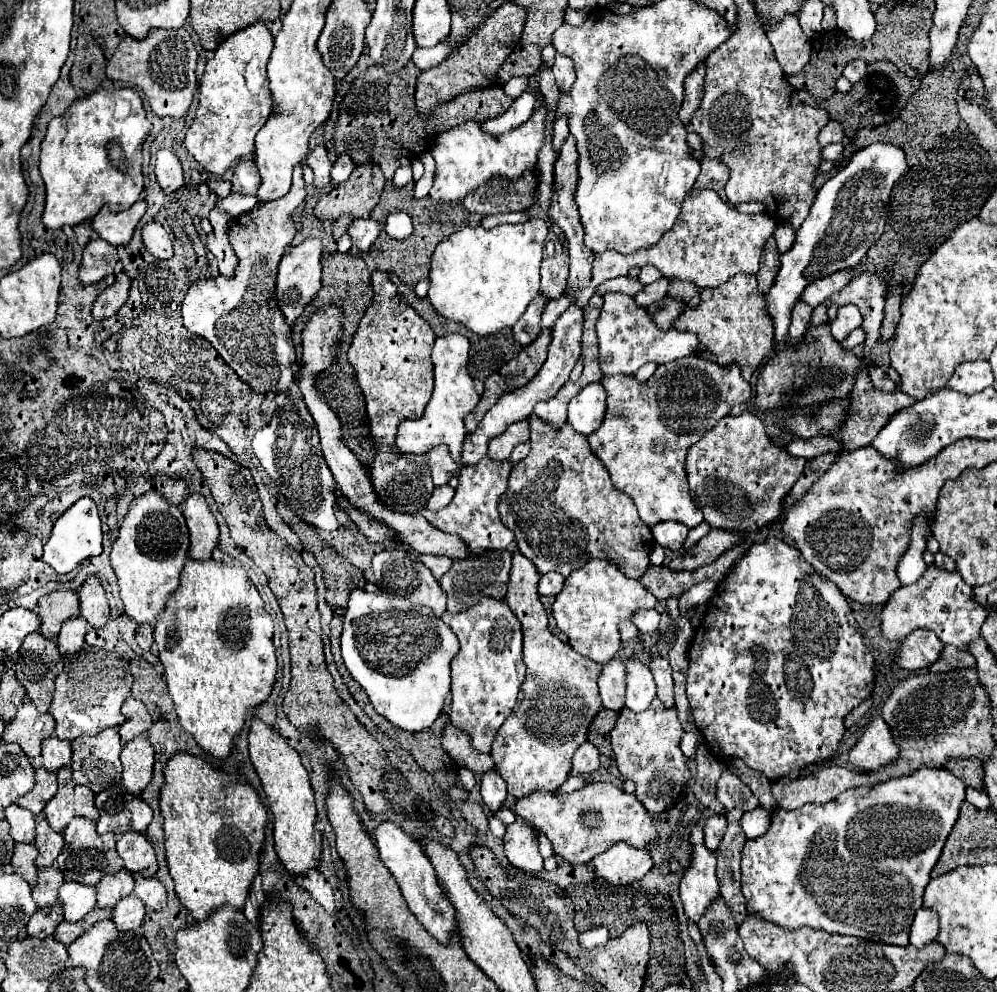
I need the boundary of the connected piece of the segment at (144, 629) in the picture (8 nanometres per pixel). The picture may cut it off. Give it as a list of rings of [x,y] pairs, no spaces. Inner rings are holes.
[[[139,626],[137,628],[137,644],[149,652],[153,646],[153,626]]]

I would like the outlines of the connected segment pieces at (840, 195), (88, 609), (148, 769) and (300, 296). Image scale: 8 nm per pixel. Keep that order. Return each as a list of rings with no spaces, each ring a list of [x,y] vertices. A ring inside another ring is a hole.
[[[871,144],[857,150],[847,166],[843,166],[819,188],[809,210],[809,218],[805,218],[801,230],[797,230],[791,250],[781,256],[777,278],[771,290],[765,294],[767,314],[773,320],[777,344],[787,338],[791,310],[801,298],[803,290],[819,278],[857,266],[875,240],[879,240],[889,214],[891,190],[905,174],[905,168],[907,158],[903,148],[893,144]]]
[[[87,576],[79,590],[81,616],[91,626],[105,626],[109,620],[109,604],[105,598],[105,590],[95,576]]]
[[[137,736],[123,746],[121,752],[123,764],[123,786],[129,794],[139,796],[153,780],[155,750],[147,736]]]
[[[309,238],[289,248],[287,254],[281,258],[277,270],[277,306],[283,312],[287,324],[293,324],[303,314],[305,306],[313,302],[319,290],[321,290],[321,242],[317,238]]]

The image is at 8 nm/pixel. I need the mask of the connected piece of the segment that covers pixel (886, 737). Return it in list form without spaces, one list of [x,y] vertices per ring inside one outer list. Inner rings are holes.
[[[877,716],[857,744],[849,750],[849,762],[865,772],[877,770],[897,758],[897,746],[881,716]]]

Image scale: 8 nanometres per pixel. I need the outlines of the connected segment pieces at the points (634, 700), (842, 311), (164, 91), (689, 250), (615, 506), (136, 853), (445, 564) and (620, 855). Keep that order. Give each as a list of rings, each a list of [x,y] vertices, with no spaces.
[[[637,658],[625,660],[627,666],[627,694],[625,706],[635,712],[645,712],[655,698],[655,680],[651,670]]]
[[[843,306],[837,310],[837,318],[831,324],[831,334],[835,340],[841,342],[851,330],[859,328],[861,322],[863,322],[863,318],[861,318],[861,312],[857,310],[857,306]]]
[[[151,28],[147,38],[137,40],[133,36],[125,36],[117,46],[113,58],[107,64],[107,76],[111,80],[121,80],[141,88],[151,104],[151,110],[157,116],[173,116],[181,118],[191,102],[197,88],[197,50],[191,34],[185,28],[165,30]]]
[[[703,188],[691,192],[683,202],[675,226],[669,232],[665,232],[659,244],[629,256],[619,254],[615,250],[595,254],[593,282],[585,292],[577,296],[577,302],[581,302],[581,306],[587,306],[595,286],[611,278],[627,276],[631,268],[641,268],[645,264],[653,264],[663,276],[689,280],[701,288],[715,288],[739,272],[757,274],[761,252],[767,240],[773,236],[775,228],[777,224],[767,214],[739,214],[731,204],[725,204],[715,190]]]
[[[535,414],[529,416],[529,426],[531,426],[531,452],[525,460],[513,466],[509,490],[501,496],[499,502],[501,520],[515,532],[519,552],[527,554],[527,558],[531,558],[537,564],[541,574],[555,570],[567,578],[573,570],[585,566],[589,560],[601,558],[617,562],[623,574],[629,578],[641,576],[649,566],[653,534],[649,526],[641,522],[629,494],[613,486],[605,466],[589,450],[587,436],[577,434],[569,426],[569,422],[565,422],[561,428],[553,428]]]
[[[125,832],[117,840],[117,854],[123,860],[123,866],[131,872],[141,872],[143,876],[155,876],[157,856],[145,834]]]
[[[423,554],[423,556],[421,556],[421,562],[431,570],[431,574],[433,574],[437,580],[453,566],[453,560],[451,560],[451,558],[431,556],[431,554]]]
[[[625,844],[609,848],[605,854],[593,858],[595,878],[611,886],[631,886],[635,880],[641,880],[653,866],[651,854],[635,850]]]

